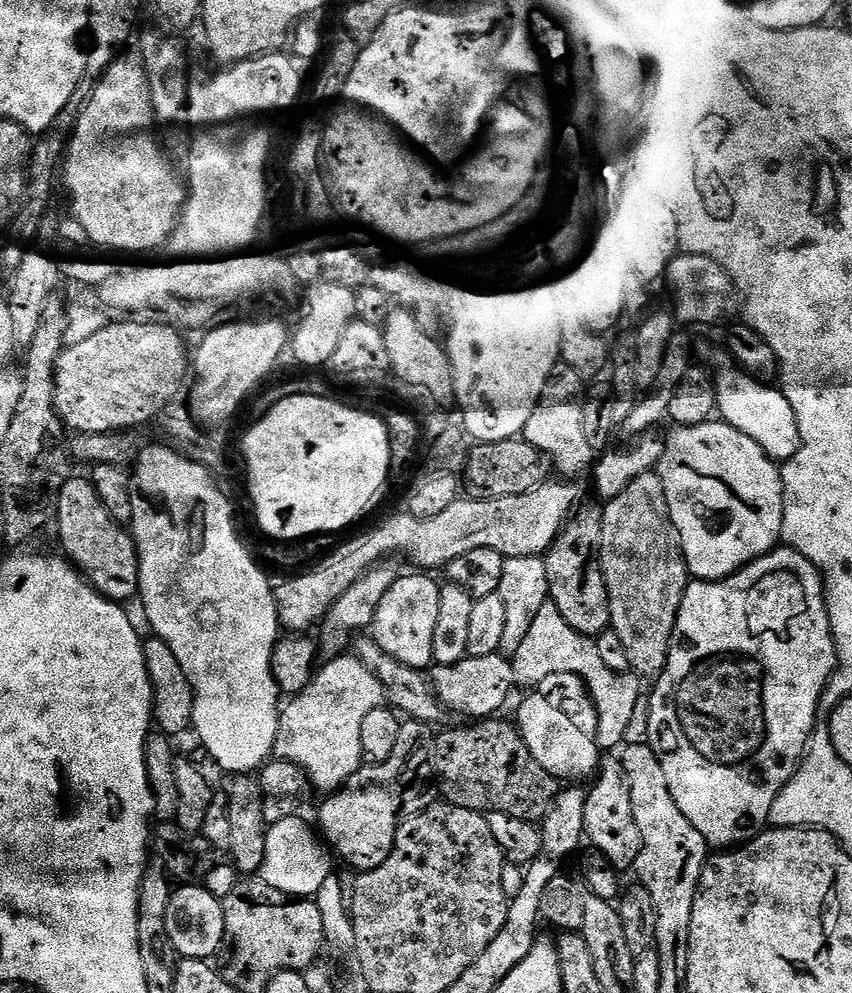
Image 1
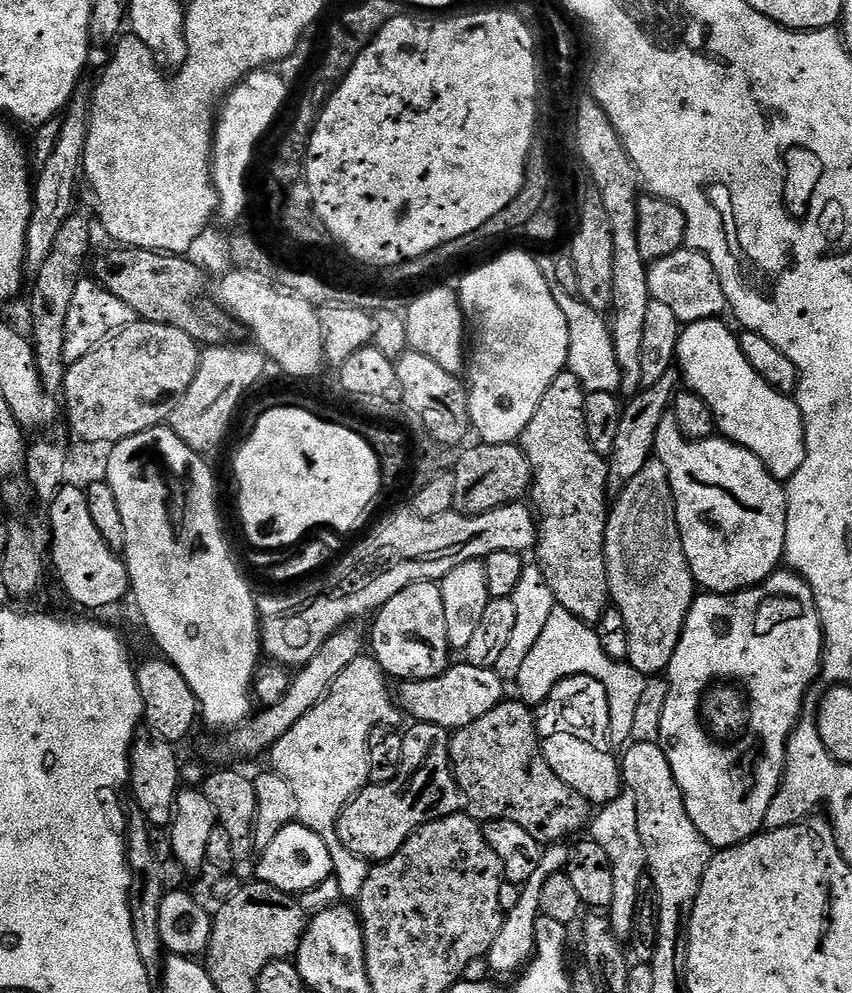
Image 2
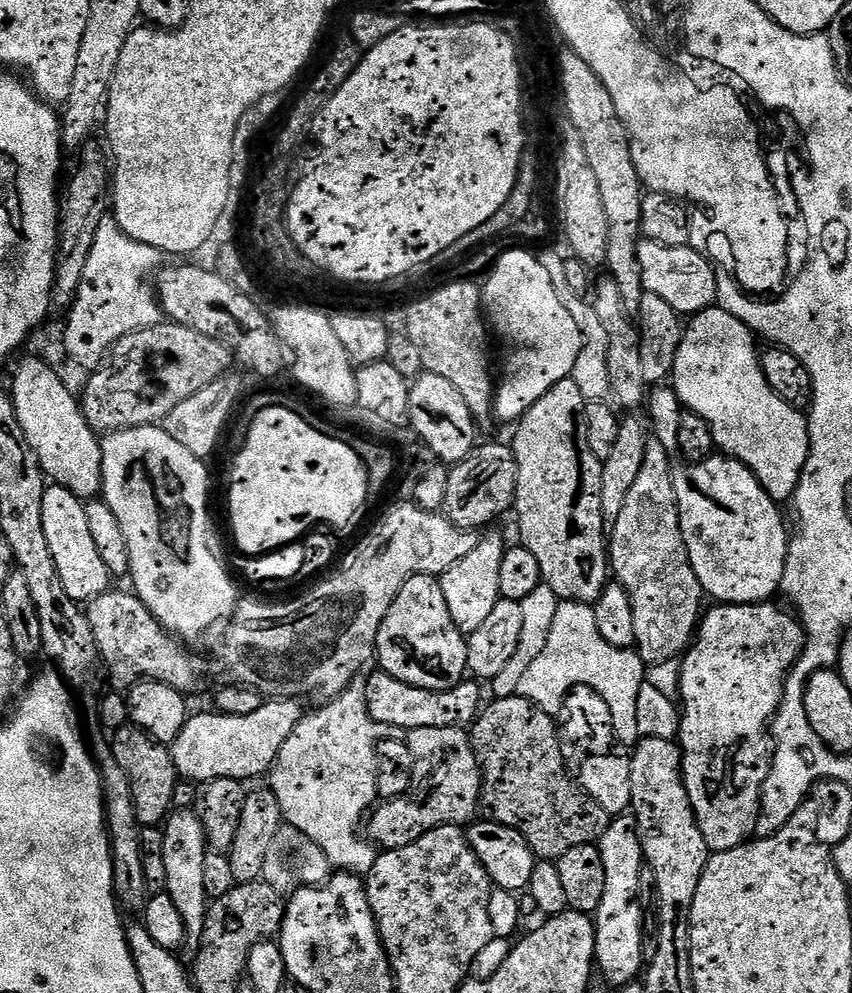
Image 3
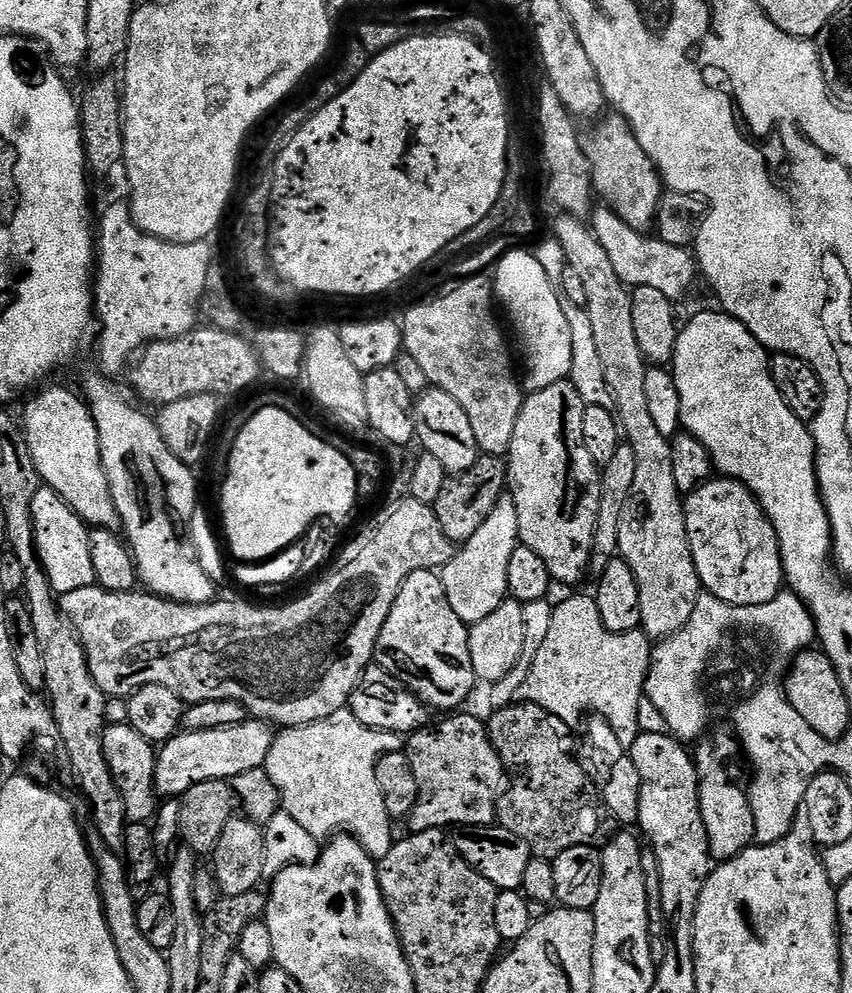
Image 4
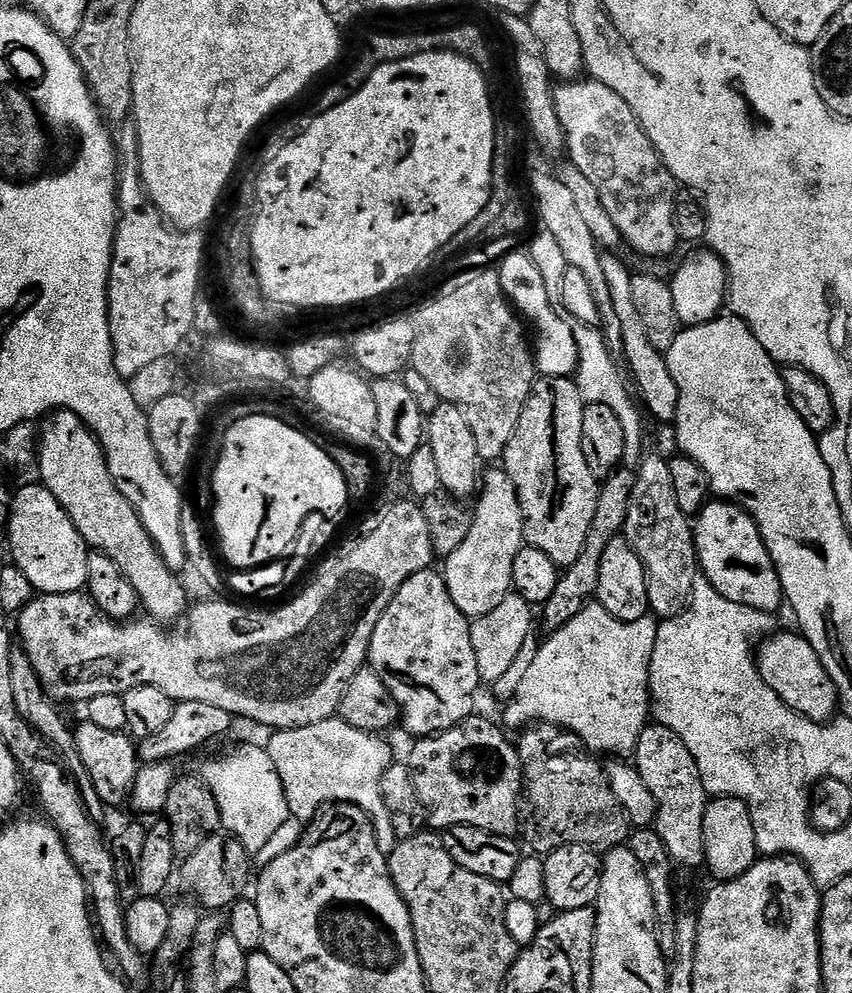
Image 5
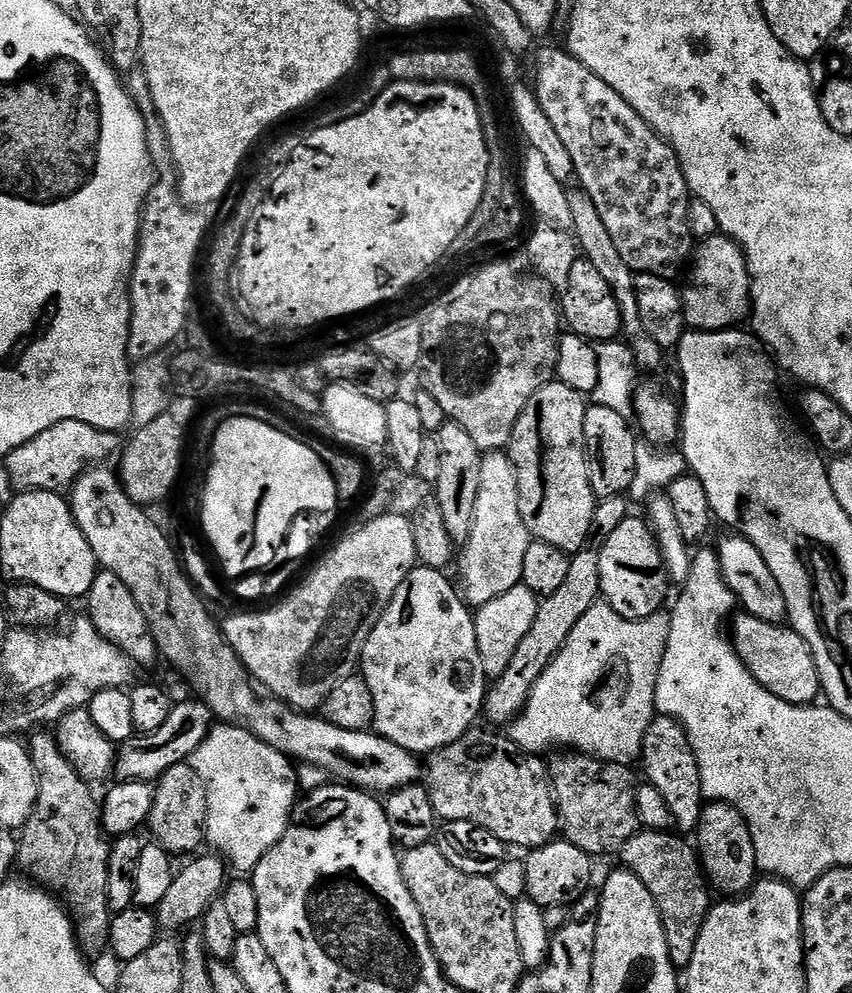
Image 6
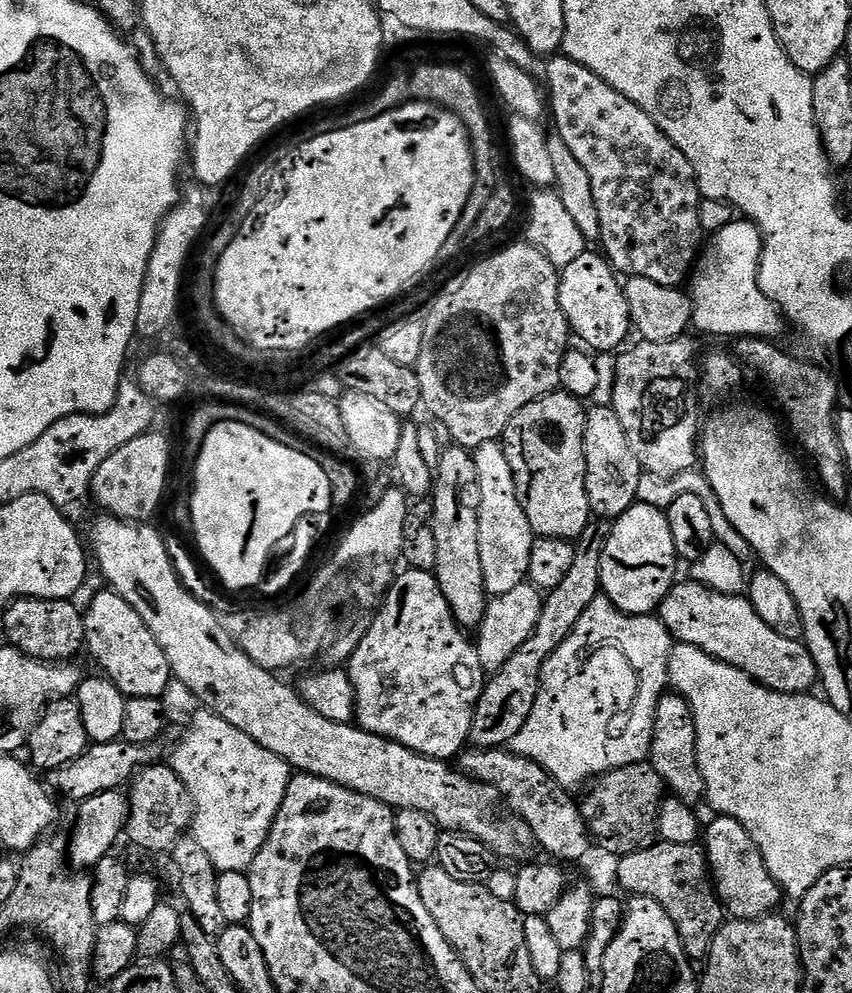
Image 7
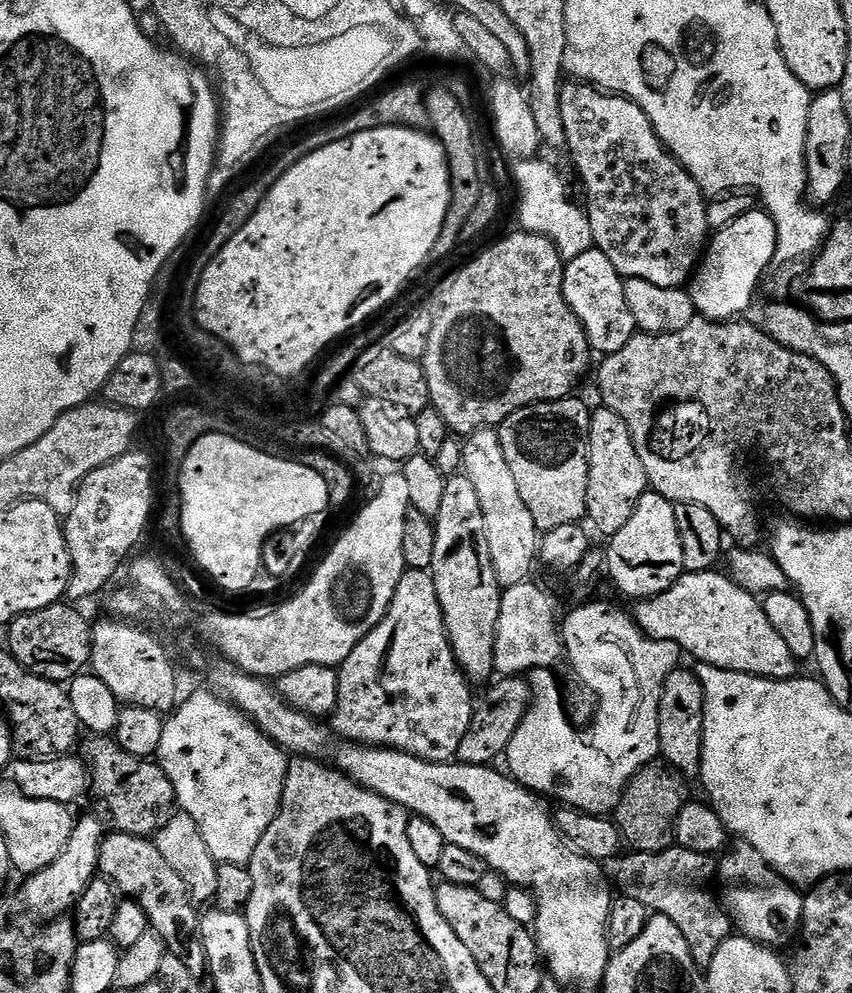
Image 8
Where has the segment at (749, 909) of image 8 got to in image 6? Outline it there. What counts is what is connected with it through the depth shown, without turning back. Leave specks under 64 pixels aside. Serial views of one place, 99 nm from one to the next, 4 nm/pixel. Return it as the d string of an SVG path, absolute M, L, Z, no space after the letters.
M709 803L694 833L694 844L698 849L700 863L704 866L704 875L717 893L725 892L725 897L739 898L757 883L758 869L752 835L746 818L742 818L734 806Z

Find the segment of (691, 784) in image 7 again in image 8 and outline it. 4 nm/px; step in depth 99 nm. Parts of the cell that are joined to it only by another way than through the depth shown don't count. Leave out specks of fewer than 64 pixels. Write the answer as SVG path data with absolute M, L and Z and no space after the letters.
M676 667L664 683L664 693L658 706L658 738L663 763L669 764L686 778L696 778L700 774L704 745L704 691L695 671L684 667Z

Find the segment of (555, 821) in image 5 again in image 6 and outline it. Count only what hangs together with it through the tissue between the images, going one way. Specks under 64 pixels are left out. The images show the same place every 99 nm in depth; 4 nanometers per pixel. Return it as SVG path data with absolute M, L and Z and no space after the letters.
M556 754L550 760L550 779L558 805L563 839L594 858L619 853L641 831L636 813L638 779L627 764L610 764L583 754Z

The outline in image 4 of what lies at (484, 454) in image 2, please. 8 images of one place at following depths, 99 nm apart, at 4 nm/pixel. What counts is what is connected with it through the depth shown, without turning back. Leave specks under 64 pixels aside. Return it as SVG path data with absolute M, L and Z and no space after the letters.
M477 455L474 466L465 472L457 472L442 486L442 494L438 494L434 505L438 526L442 526L442 534L451 540L453 545L463 546L478 526L490 518L490 510L498 506L500 497L505 495L508 482L508 470L505 461L499 456Z

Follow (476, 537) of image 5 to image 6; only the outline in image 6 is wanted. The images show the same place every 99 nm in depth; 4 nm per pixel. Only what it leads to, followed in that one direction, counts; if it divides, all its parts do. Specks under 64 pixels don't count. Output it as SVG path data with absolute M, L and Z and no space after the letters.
M507 451L485 452L481 455L480 461L482 474L478 478L478 502L474 506L474 526L470 530L467 542L458 552L458 564L460 560L458 584L465 601L473 609L481 608L486 602L506 594L506 590L514 590L514 586L522 582L522 565L526 558L526 550L533 542L522 522L522 510L518 510L518 474Z

